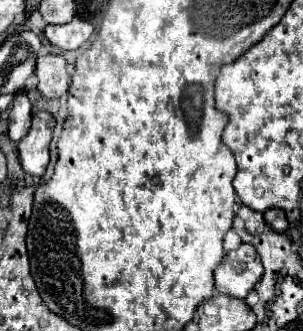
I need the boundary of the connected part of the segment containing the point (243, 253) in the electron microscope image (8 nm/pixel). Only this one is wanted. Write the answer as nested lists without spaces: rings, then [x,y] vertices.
[[[240,244],[240,248],[228,252],[224,264],[216,268],[216,292],[244,300],[260,276],[260,256],[256,256],[256,250],[250,244]]]

